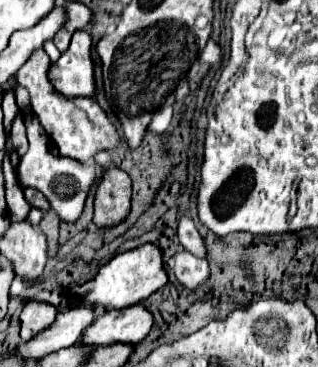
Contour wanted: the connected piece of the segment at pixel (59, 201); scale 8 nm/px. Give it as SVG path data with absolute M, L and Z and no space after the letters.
M27 114L25 120L27 120L29 150L27 150L25 156L21 156L21 162L17 166L19 184L21 186L33 186L33 188L41 190L45 194L45 198L49 200L51 208L57 212L57 216L63 222L69 222L69 224L77 222L81 212L83 212L87 194L97 180L97 166L95 164L87 166L87 164L81 164L79 160L73 160L69 156L53 154L47 146L47 134L45 134L39 118L35 114Z

